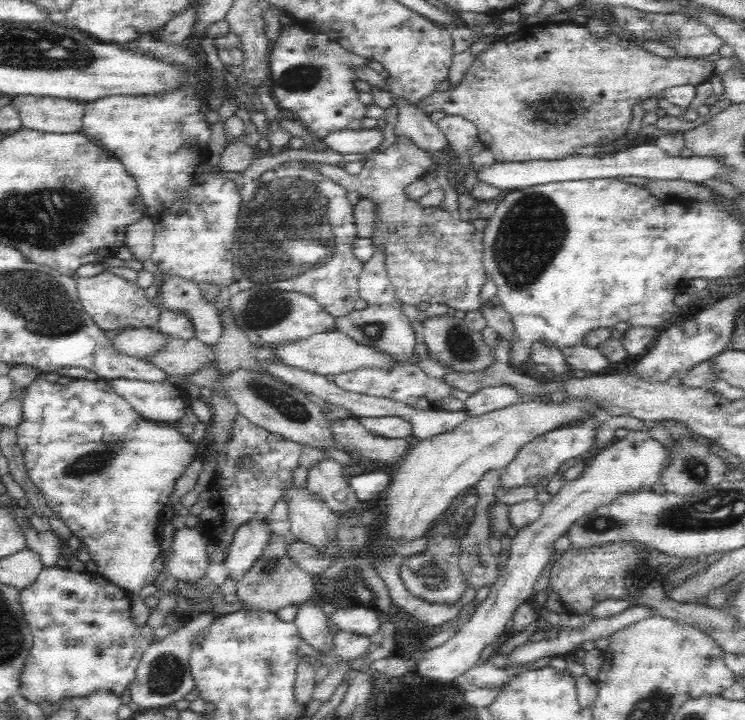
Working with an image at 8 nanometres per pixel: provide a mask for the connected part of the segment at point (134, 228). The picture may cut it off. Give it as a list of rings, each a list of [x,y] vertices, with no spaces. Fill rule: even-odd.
[[[148,216],[130,224],[124,232],[124,244],[130,249],[133,258],[144,261],[153,250],[155,224]]]

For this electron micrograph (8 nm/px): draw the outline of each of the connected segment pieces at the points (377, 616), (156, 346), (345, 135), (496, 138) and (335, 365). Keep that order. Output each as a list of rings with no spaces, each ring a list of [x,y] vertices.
[[[354,605],[345,609],[338,609],[329,618],[340,631],[354,635],[372,637],[378,633],[385,616],[374,606]]]
[[[155,327],[125,329],[111,341],[119,354],[146,359],[162,349],[168,340],[166,335]]]
[[[380,127],[374,129],[344,129],[324,136],[329,150],[342,156],[354,154],[370,154],[382,142]]]
[[[565,22],[560,26],[544,25],[536,40],[530,36],[514,40],[512,34],[496,38],[486,52],[475,58],[456,88],[434,91],[423,98],[419,106],[425,113],[444,110],[447,115],[471,120],[494,162],[555,161],[576,155],[579,148],[603,147],[624,137],[636,104],[642,106],[644,100],[672,86],[698,86],[707,82],[714,76],[714,67],[714,58],[684,56],[677,52],[673,57],[662,57],[613,32],[598,38],[585,25]]]
[[[336,330],[319,332],[304,340],[290,344],[276,344],[273,348],[276,348],[276,353],[278,353],[280,361],[285,366],[324,377],[328,375],[336,377],[361,369],[388,370],[390,368],[398,368],[398,366],[408,368],[408,366],[418,366],[420,361],[418,354],[414,354],[410,359],[405,359],[404,361],[396,359],[396,357],[390,357],[390,355],[384,354],[378,349],[372,349],[359,344],[358,341]]]

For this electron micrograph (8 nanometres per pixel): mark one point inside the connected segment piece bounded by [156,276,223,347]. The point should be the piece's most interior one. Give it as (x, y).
(176, 293)

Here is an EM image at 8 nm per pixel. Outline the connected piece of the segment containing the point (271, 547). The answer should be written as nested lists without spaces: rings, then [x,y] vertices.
[[[270,532],[270,538],[260,556],[253,562],[248,572],[233,585],[238,594],[238,600],[244,602],[247,609],[258,609],[274,613],[285,606],[301,605],[314,599],[316,582],[309,572],[304,572],[297,564],[294,564],[288,556],[288,549],[295,539],[288,535],[278,535]]]

